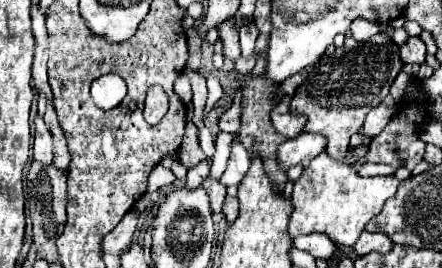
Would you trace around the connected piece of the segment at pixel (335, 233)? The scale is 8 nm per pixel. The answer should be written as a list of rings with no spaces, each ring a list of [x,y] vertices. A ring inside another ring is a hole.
[[[356,146],[348,150],[348,156],[344,156],[342,160],[334,160],[330,158],[326,152],[316,156],[312,160],[310,166],[304,168],[302,176],[294,182],[294,192],[292,192],[292,202],[294,202],[294,212],[290,218],[290,236],[302,236],[302,234],[312,234],[312,232],[322,232],[326,234],[336,246],[354,246],[354,242],[358,240],[358,236],[364,232],[366,224],[382,210],[382,204],[392,198],[396,194],[398,188],[398,178],[396,176],[360,176],[358,172],[352,170],[352,164],[360,158],[366,156],[368,146]]]

